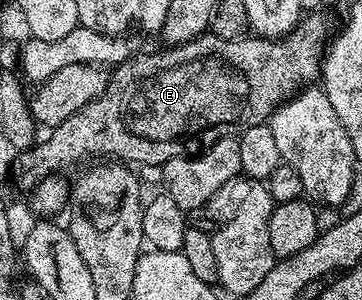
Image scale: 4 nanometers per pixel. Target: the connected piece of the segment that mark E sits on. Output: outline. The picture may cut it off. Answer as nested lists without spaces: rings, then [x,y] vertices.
[[[306,16],[281,40],[257,36],[224,40],[207,32],[190,42],[154,50],[151,54],[131,53],[130,58],[113,67],[104,92],[100,92],[92,104],[84,104],[78,114],[68,116],[64,124],[53,127],[47,133],[50,135],[33,147],[34,170],[46,170],[52,176],[81,158],[162,166],[173,158],[200,154],[221,138],[232,138],[248,128],[265,126],[274,111],[295,91],[319,81],[327,42],[325,24]]]

